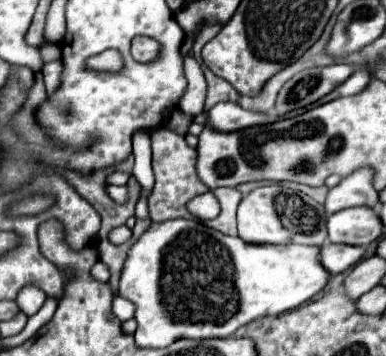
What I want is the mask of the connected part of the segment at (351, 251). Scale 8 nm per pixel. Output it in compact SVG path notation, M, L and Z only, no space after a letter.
M328 243L322 247L322 263L330 273L342 273L356 265L364 255L364 247L354 245L334 245Z

